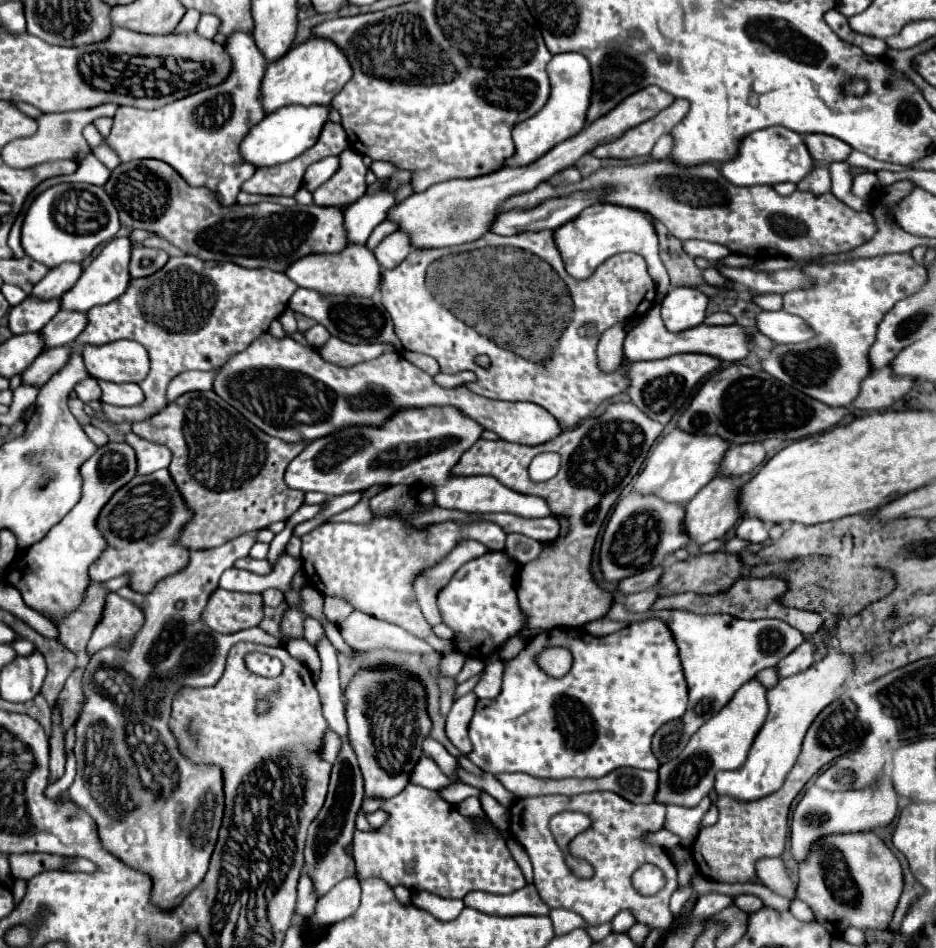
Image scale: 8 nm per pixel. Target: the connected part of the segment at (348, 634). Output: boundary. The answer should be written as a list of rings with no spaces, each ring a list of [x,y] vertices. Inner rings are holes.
[[[352,612],[340,626],[340,634],[344,642],[350,648],[356,650],[370,650],[370,648],[398,648],[398,650],[410,650],[418,654],[430,654],[432,646],[424,644],[424,640],[418,640],[404,628],[396,624],[388,624],[384,620],[378,620],[374,616],[368,616],[364,612]]]

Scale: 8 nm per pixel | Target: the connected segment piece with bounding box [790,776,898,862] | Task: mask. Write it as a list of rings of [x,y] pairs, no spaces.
[[[886,776],[880,780],[880,784],[876,784],[876,788],[866,788],[860,792],[828,792],[818,786],[810,786],[804,792],[802,800],[796,804],[792,814],[790,828],[792,858],[796,862],[804,862],[814,842],[832,834],[852,834],[884,828],[894,820],[896,812],[898,812],[898,796],[892,782]]]

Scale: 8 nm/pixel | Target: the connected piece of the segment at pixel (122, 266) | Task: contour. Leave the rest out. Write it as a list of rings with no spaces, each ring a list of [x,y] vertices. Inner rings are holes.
[[[128,238],[110,240],[104,246],[104,250],[98,254],[98,258],[94,258],[92,264],[82,272],[82,276],[74,284],[74,288],[62,296],[62,308],[76,310],[76,312],[88,312],[90,308],[94,308],[98,304],[108,304],[108,302],[116,300],[116,296],[122,296],[130,282],[130,272],[128,272],[130,250],[132,250],[132,244]]]

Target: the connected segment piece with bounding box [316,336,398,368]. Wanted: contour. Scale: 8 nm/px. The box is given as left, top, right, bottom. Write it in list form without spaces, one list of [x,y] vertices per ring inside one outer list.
[[[330,338],[324,346],[316,348],[316,352],[330,364],[336,366],[356,366],[366,360],[374,360],[386,352],[398,352],[394,344],[368,344],[368,346],[354,346],[338,338]]]

